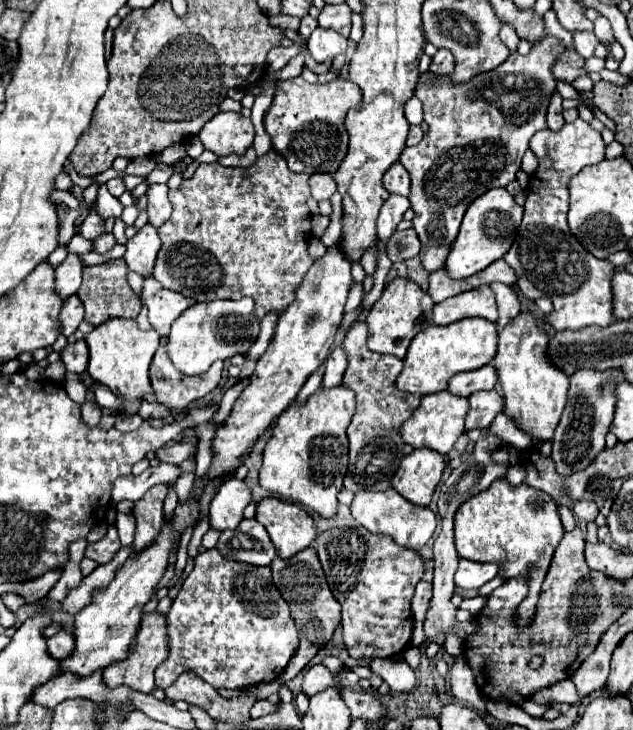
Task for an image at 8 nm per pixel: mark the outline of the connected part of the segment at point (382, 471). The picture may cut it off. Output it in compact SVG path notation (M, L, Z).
M356 319L342 341L342 349L348 355L348 367L342 379L342 387L356 393L356 413L348 425L350 465L344 479L344 489L352 493L358 493L362 489L384 491L390 487L390 479L394 477L404 457L406 443L400 435L400 427L420 405L420 395L396 389L396 377L402 371L402 359L372 353L366 345L366 333L366 323Z

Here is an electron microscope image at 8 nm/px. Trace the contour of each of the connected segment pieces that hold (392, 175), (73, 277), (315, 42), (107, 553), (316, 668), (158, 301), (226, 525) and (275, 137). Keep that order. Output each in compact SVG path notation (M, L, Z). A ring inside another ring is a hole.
M398 161L386 171L384 175L384 187L390 191L390 193L400 193L400 195L408 195L410 191L410 175L408 171L404 169L404 165L400 165Z
M70 253L56 267L56 293L62 299L66 299L78 291L80 281L82 281L82 269L84 269L84 263L82 263L80 255L76 255L76 253Z
M318 27L308 39L308 49L318 63L324 63L324 61L336 59L338 55L344 55L348 49L348 41L336 31Z
M110 525L108 527L108 533L104 539L100 539L98 543L90 543L86 547L86 557L96 561L96 563L108 563L112 559L112 555L120 549L120 541L118 541L118 533L116 533L116 527Z
M318 663L318 665L312 665L312 667L308 669L308 673L304 675L302 691L304 691L308 697L312 697L312 695L316 695L316 693L320 693L320 691L324 691L326 687L332 687L332 685L334 685L332 673L330 673L322 663Z
M152 275L144 277L144 287L140 297L142 303L148 307L148 319L152 327L158 331L158 335L168 335L174 319L178 319L188 307L194 305L192 299L160 287L160 283Z
M230 477L224 485L216 491L214 499L210 501L210 527L216 531L236 529L244 517L244 507L252 501L250 489L244 481Z
M302 77L280 81L274 101L264 117L266 133L272 137L272 147L280 153L288 167L296 173L334 173L348 149L348 133L344 117L348 109L360 105L362 91L352 81L334 79L330 83L306 83Z

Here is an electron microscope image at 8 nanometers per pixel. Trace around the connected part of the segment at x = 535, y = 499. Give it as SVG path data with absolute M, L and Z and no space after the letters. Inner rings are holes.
M500 479L494 481L484 493L478 493L476 497L468 499L456 511L454 533L456 551L460 557L480 563L498 563L502 567L502 579L520 575L528 579L528 595L516 607L518 627L528 627L534 619L540 587L552 561L554 549L564 535L556 501L548 493L538 491L534 487L512 487L506 479Z

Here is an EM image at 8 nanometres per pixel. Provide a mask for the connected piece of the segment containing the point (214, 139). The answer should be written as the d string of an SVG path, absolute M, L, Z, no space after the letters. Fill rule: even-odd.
M216 113L198 133L206 149L216 155L244 153L254 139L254 127L242 113Z

